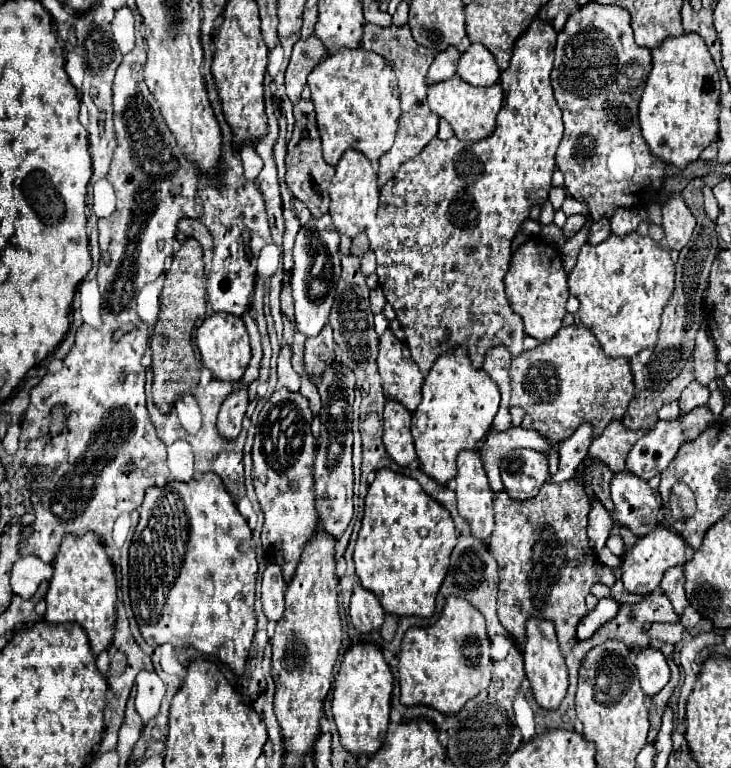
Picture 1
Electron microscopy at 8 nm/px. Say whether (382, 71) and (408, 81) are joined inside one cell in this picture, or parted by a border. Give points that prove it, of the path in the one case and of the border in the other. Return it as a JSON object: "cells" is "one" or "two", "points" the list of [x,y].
{"cells":"two","points":[[360,46],[367,51],[372,51],[386,57],[394,66],[398,83],[400,101],[398,129],[393,146],[381,156]]}

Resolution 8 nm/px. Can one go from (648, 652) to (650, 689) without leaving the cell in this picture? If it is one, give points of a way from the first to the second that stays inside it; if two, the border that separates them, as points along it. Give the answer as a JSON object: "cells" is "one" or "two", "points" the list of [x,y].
{"cells":"one","points":[[647,681]]}

